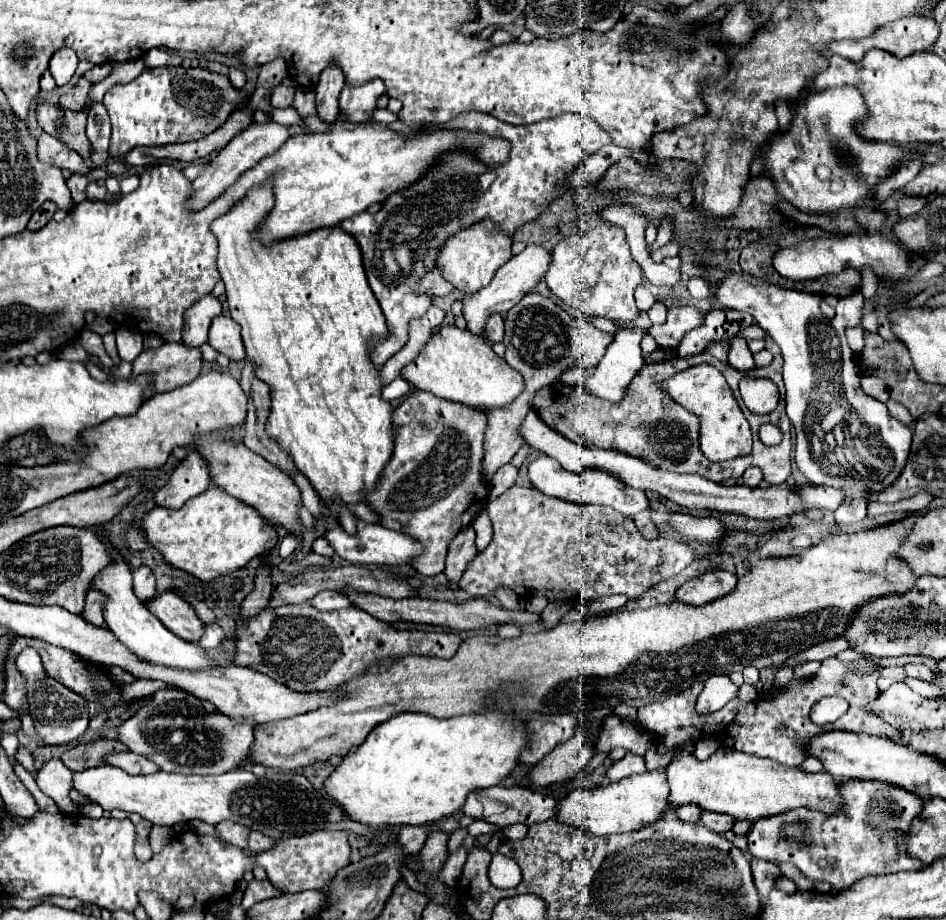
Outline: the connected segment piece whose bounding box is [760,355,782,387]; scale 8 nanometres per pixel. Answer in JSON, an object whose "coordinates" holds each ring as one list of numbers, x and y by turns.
{"coordinates":[[776,355,774,361,772,361,772,365,760,367,760,375,766,375,768,379,772,379,780,387,782,385,782,357]]}

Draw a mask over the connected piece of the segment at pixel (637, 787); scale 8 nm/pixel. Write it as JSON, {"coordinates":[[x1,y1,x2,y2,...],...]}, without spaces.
{"coordinates":[[664,769,646,771,638,775,628,775,618,783,598,785,594,789,574,789,564,799,558,801,556,819,560,823,586,829,594,835,610,835,610,833,626,833,638,829,642,825,650,825,650,821,662,819,660,813,666,809,666,775]]}

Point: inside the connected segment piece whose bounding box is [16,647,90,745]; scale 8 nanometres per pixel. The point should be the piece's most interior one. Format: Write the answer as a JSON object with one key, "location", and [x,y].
{"location":[60,715]}

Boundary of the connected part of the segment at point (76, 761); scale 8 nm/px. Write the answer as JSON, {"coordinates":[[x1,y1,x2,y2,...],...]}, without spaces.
{"coordinates":[[94,739,64,751,60,759,70,771,84,771,84,769,102,765,104,763,102,757,114,751,126,751,126,747,116,739]]}

